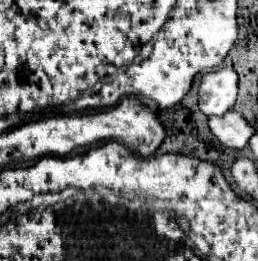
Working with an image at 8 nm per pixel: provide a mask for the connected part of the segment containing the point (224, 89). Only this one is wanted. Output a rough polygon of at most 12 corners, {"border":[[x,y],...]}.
{"border":[[220,67],[202,77],[200,111],[234,107],[238,73]]}

